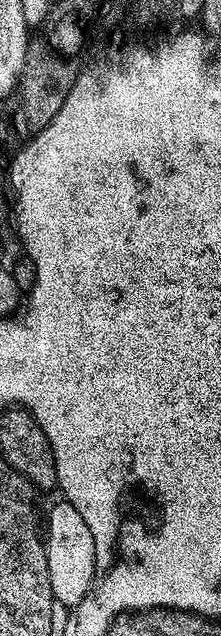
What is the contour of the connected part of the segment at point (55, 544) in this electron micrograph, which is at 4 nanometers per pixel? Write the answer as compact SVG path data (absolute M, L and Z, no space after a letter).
M59 500L48 513L46 513L46 557L50 565L50 589L52 590L52 598L55 602L66 605L70 609L76 607L82 597L86 597L86 593L92 590L92 583L96 580L96 558L94 557L94 537L87 528L86 521L79 516L78 509L74 505L65 500Z

